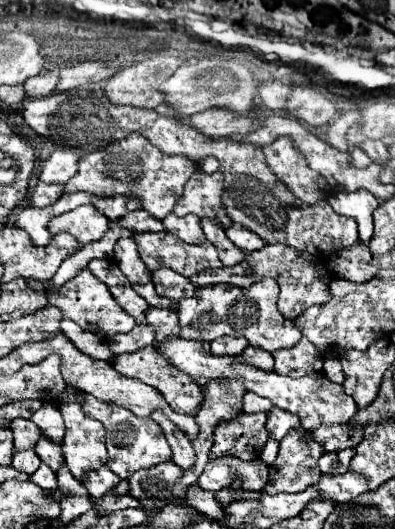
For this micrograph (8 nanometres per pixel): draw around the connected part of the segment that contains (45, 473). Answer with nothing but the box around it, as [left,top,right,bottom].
[29,465,57,491]

